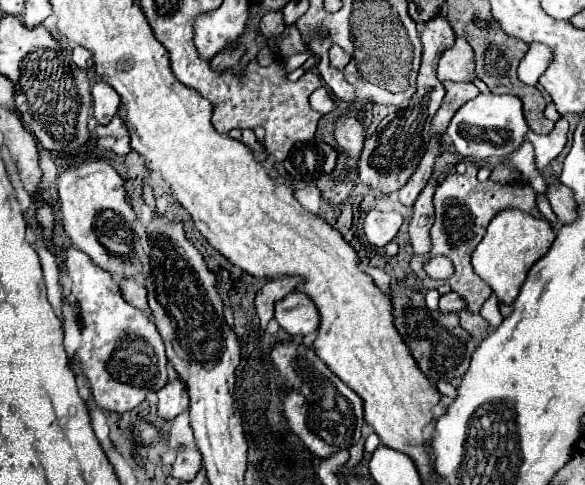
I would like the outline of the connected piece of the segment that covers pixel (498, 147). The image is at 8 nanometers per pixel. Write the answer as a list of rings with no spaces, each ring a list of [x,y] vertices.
[[[479,93],[475,99],[465,103],[451,119],[447,127],[447,135],[459,155],[475,157],[475,159],[489,159],[489,157],[507,157],[517,147],[521,147],[525,133],[529,131],[521,99],[513,95],[493,95],[493,93]]]

